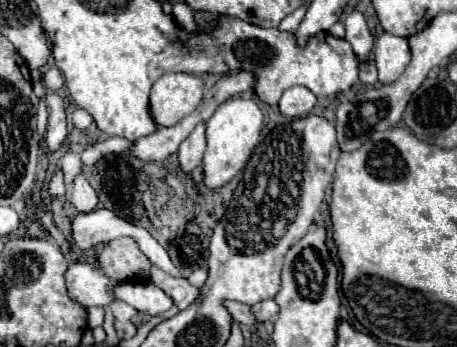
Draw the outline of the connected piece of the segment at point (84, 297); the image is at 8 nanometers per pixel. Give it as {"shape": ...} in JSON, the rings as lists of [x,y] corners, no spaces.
{"shape":[[[75,262],[69,266],[67,274],[67,290],[69,298],[79,302],[85,308],[91,306],[109,306],[113,302],[113,290],[109,284],[109,278],[105,278],[99,268],[87,264],[87,262]]]}

